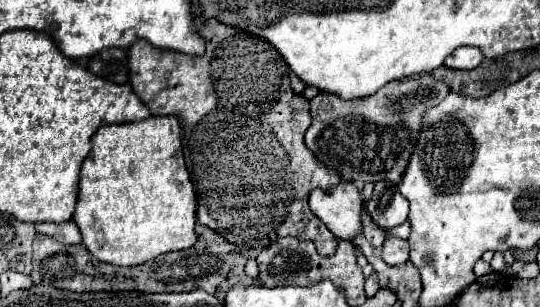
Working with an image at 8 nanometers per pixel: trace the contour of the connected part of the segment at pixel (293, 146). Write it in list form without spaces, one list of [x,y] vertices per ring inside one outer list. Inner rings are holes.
[[[207,19],[205,25],[201,27],[201,35],[207,41],[207,49],[201,57],[191,57],[191,55],[185,55],[179,51],[169,51],[169,49],[157,49],[157,47],[151,47],[149,41],[137,41],[137,45],[131,45],[131,49],[129,49],[129,81],[131,81],[131,87],[137,93],[137,97],[147,105],[151,115],[155,115],[155,117],[173,115],[179,119],[179,125],[183,129],[183,157],[185,157],[185,163],[187,163],[187,169],[189,169],[189,175],[191,175],[191,181],[195,187],[195,195],[197,195],[197,223],[207,225],[209,229],[219,233],[225,241],[229,241],[231,245],[239,245],[239,247],[267,247],[267,245],[275,243],[279,237],[291,235],[297,239],[313,241],[321,255],[327,255],[327,257],[335,255],[337,237],[333,237],[333,233],[329,233],[329,229],[313,215],[313,211],[307,205],[307,199],[313,189],[327,191],[327,189],[337,187],[341,183],[341,177],[335,169],[317,161],[317,157],[305,147],[303,135],[311,125],[311,107],[309,107],[307,97],[303,97],[291,89],[289,65],[285,63],[281,53],[273,45],[269,45],[269,41],[265,41],[249,31],[225,25],[217,19]]]

